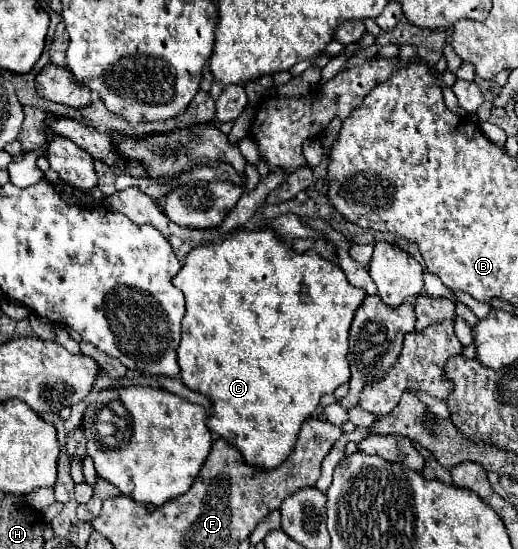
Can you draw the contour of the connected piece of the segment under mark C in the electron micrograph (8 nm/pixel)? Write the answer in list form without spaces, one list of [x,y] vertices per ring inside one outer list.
[[[256,229],[256,231],[236,231],[230,237],[226,237],[220,243],[208,243],[194,247],[186,259],[178,275],[172,279],[174,287],[178,287],[186,297],[186,315],[182,319],[182,341],[178,347],[178,365],[180,365],[180,379],[182,383],[206,397],[212,399],[214,407],[208,419],[208,427],[216,431],[220,437],[224,437],[232,447],[236,447],[244,457],[246,463],[256,467],[278,467],[292,451],[294,443],[300,433],[300,425],[304,419],[308,419],[314,409],[318,407],[322,395],[332,395],[342,383],[350,379],[350,365],[346,359],[348,353],[348,331],[350,323],[354,319],[356,309],[366,297],[366,291],[362,287],[352,287],[344,275],[344,271],[322,259],[316,253],[296,253],[288,243],[284,243],[274,229]]]

